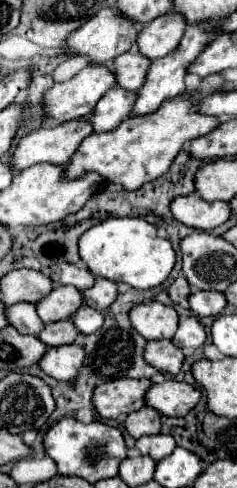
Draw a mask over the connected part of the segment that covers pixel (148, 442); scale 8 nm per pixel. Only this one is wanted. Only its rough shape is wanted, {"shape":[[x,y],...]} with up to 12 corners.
{"shape":[[168,434],[142,436],[136,448],[156,462],[172,454],[176,442]]}

